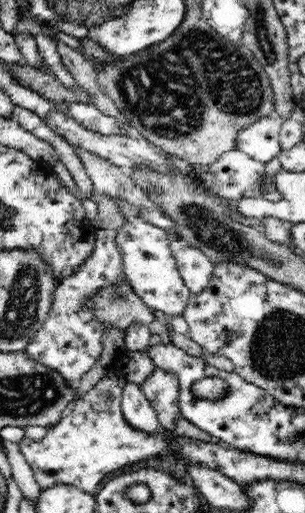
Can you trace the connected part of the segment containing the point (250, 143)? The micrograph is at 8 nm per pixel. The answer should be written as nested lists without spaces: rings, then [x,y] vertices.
[[[279,115],[263,116],[257,123],[249,124],[248,128],[237,134],[237,149],[248,154],[253,160],[269,163],[280,155],[281,145],[279,131],[283,124]]]

